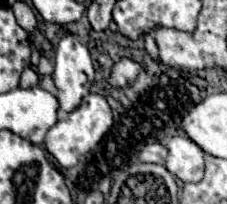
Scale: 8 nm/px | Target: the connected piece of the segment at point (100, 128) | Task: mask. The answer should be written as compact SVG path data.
M88 94L82 104L68 114L66 120L58 120L44 136L44 148L58 160L62 168L72 168L78 164L78 158L88 154L112 126L112 110L100 94Z

